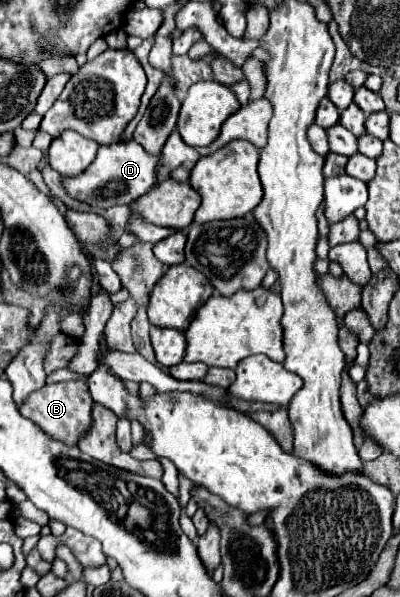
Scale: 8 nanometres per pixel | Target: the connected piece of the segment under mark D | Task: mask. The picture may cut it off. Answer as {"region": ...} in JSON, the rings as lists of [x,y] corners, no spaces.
{"region":[[[118,141],[114,145],[100,147],[88,171],[80,173],[76,179],[64,177],[64,185],[74,199],[86,201],[88,205],[98,205],[98,207],[130,205],[156,183],[160,159],[162,155],[148,153],[138,141]]]}

